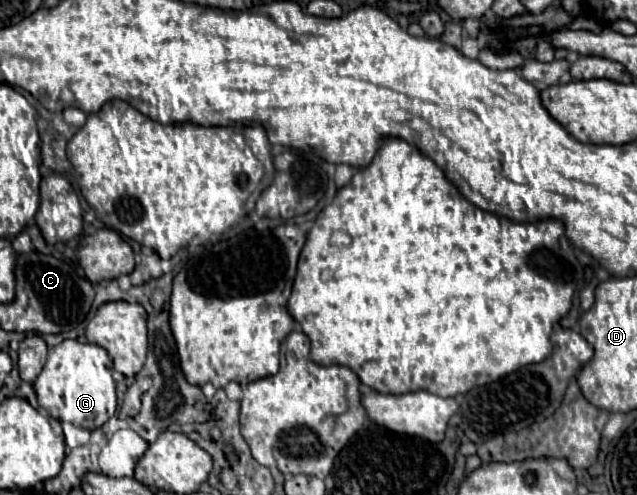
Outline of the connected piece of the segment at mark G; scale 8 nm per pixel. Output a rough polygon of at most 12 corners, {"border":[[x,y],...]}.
{"border":[[65,339],[33,383],[61,423],[99,429],[117,409],[103,347]]}

